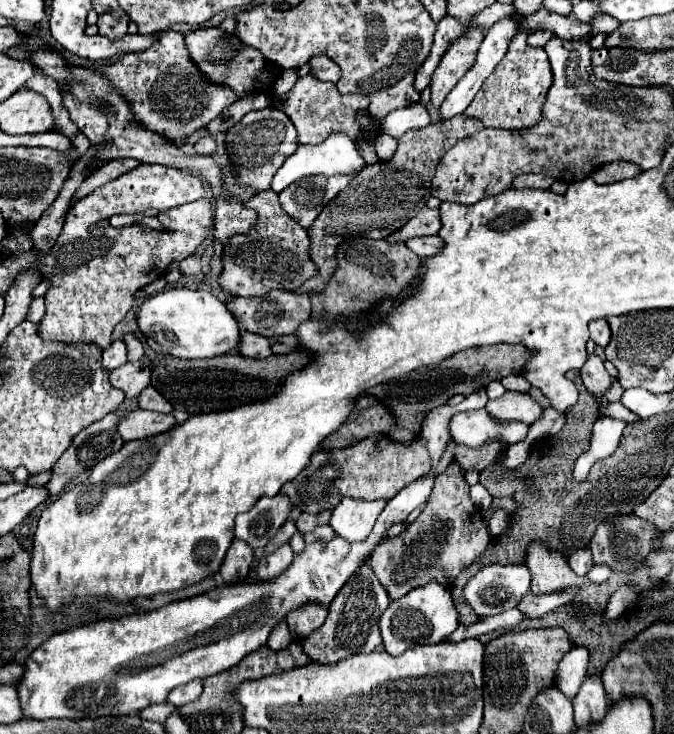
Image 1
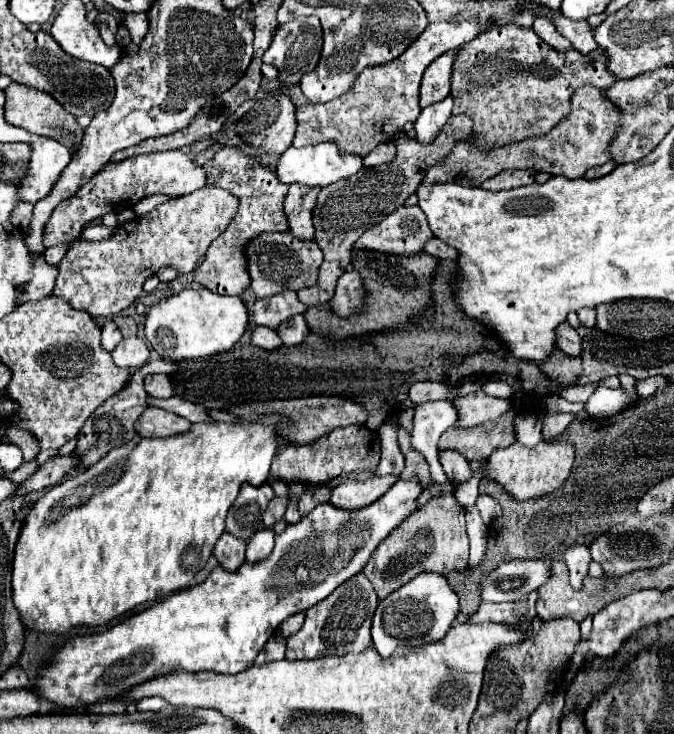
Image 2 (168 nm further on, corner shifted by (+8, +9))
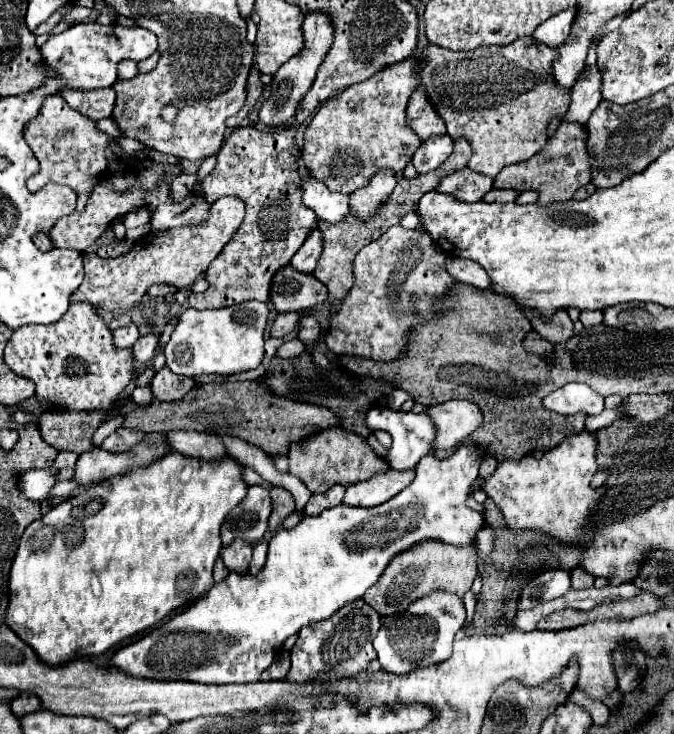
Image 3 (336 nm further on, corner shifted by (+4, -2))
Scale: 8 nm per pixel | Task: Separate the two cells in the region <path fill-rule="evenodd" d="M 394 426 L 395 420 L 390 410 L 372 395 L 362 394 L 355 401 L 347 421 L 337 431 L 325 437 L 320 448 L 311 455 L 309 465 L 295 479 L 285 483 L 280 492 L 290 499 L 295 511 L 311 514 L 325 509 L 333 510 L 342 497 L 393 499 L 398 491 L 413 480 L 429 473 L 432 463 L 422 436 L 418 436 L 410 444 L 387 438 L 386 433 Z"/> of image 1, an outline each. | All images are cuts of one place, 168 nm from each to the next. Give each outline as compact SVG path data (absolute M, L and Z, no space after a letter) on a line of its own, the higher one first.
M362 394L355 401L347 421L337 431L327 435L320 448L331 450L350 447L371 435L386 434L394 426L395 420L390 410L372 395Z
M376 434L350 447L331 450L318 448L311 455L309 465L295 479L285 483L280 492L290 499L295 511L311 514L325 509L333 510L342 497L391 500L398 491L431 470L431 455L425 443L422 436L410 444L404 444L387 438L386 434Z

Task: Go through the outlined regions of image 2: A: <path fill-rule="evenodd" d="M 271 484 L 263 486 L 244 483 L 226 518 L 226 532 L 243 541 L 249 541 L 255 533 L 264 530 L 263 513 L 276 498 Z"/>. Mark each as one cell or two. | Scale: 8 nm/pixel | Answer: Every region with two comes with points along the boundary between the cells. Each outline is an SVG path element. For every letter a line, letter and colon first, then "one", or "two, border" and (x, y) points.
A: one

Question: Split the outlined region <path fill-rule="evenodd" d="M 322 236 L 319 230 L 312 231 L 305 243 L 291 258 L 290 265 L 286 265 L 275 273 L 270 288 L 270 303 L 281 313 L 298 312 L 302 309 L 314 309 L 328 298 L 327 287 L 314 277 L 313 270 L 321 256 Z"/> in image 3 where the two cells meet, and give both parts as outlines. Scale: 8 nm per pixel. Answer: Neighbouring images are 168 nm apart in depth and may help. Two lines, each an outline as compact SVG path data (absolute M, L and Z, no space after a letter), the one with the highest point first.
M319 230L312 231L305 243L297 250L291 258L290 265L299 271L299 274L313 274L317 261L321 256L322 236Z
M291 265L275 273L270 288L270 303L281 313L314 309L328 298L327 287L312 274L299 274Z

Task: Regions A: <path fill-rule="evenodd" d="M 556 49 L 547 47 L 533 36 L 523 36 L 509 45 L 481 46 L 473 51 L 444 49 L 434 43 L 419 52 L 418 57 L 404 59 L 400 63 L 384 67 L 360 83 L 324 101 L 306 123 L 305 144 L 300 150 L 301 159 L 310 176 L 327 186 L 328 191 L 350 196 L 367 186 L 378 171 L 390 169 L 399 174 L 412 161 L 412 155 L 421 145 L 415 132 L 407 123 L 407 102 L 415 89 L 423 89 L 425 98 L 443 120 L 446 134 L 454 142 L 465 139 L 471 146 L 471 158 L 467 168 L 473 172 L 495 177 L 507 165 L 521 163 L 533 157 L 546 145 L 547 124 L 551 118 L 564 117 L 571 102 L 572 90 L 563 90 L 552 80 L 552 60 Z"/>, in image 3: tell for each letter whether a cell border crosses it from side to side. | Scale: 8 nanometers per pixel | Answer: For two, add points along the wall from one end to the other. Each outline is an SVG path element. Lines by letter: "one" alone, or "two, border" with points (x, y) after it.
A: two, border (417, 57), (413, 73), (419, 81), (419, 88)

